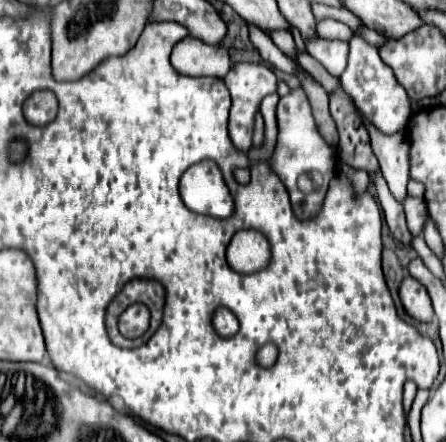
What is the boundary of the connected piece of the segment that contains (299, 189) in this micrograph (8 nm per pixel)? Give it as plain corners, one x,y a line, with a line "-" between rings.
301,86
291,90
291,94
287,94
279,100
277,126
279,126
279,136
277,136
275,152
271,156
271,168
289,192
293,214
299,220
313,220
323,206
323,200
325,200
325,194
329,188
329,180
337,174
337,162
335,162
334,148
325,144
325,140
317,132
311,104

